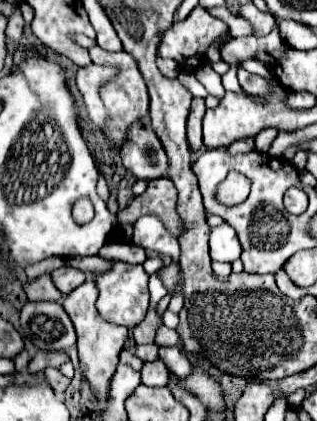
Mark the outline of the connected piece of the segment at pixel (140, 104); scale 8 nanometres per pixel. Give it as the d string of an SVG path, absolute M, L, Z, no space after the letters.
M96 45L96 47L90 49L90 57L92 57L92 63L96 63L96 65L108 65L108 67L118 69L116 77L100 87L100 97L104 101L106 111L108 111L104 137L110 143L110 147L120 149L124 145L124 141L128 139L128 129L132 127L132 123L136 123L136 121L140 121L142 117L148 115L148 105L150 105L148 89L146 89L146 83L144 83L140 71L138 71L138 67L136 67L136 61L126 51L110 53L110 51L104 51Z

